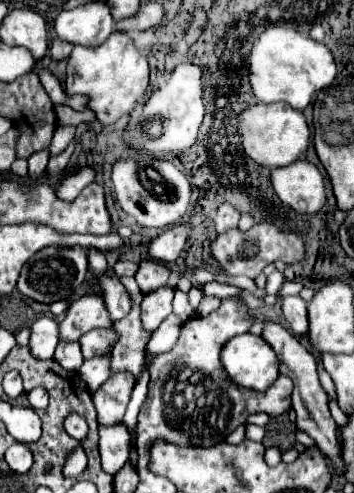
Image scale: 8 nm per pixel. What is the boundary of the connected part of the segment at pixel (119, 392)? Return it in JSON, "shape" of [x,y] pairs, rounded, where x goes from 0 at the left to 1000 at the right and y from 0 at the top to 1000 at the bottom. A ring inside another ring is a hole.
{"shape":[[[345,757],[345,761],[316,761],[271,797],[260,797],[277,834],[277,858],[288,866],[345,858],[373,789],[379,789],[379,769]]]}

